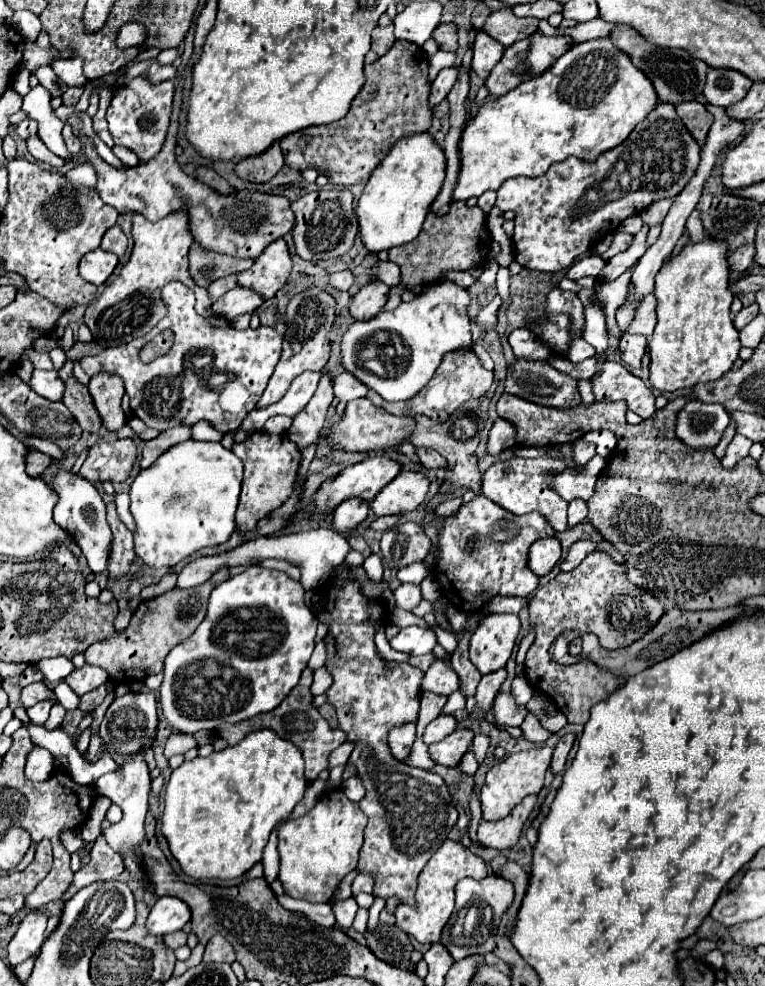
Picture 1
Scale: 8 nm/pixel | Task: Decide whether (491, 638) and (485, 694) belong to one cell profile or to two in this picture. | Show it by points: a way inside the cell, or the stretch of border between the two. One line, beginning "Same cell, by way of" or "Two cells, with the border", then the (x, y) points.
Two cells, with the border (482, 676), (486, 675), (487, 673), (493, 673), (493, 671), (498, 671), (502, 668), (505, 668)

